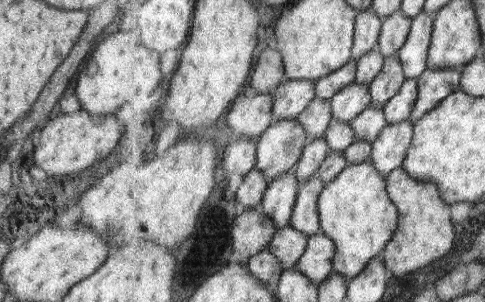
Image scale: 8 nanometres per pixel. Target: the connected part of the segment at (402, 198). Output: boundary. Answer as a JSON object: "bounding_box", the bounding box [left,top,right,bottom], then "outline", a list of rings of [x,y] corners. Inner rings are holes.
{"bounding_box":[382,167,458,275],"outline":[[[405,167],[396,169],[387,178],[390,196],[401,209],[402,223],[382,258],[398,275],[407,275],[448,255],[454,249],[458,231],[452,219],[452,204],[442,196],[438,184],[412,176]]]}

